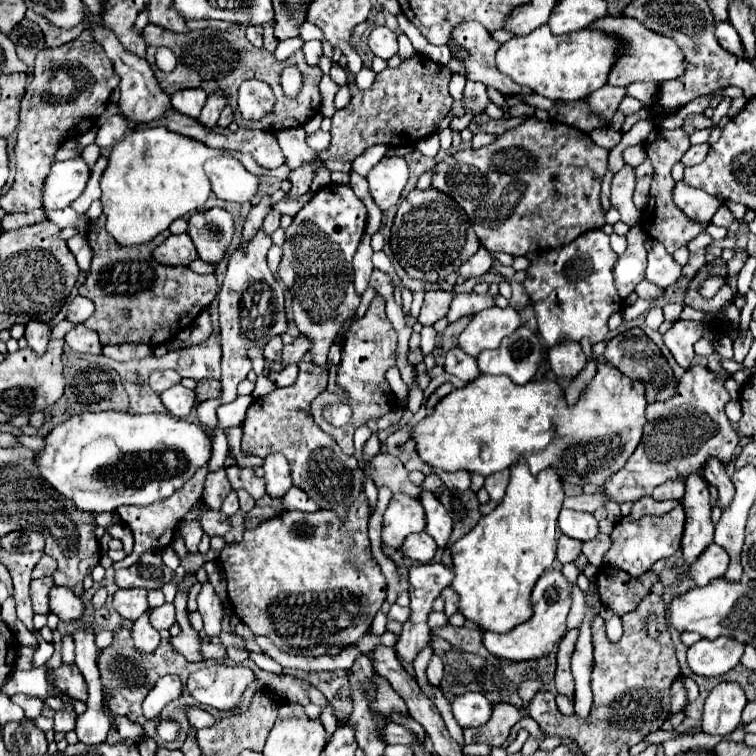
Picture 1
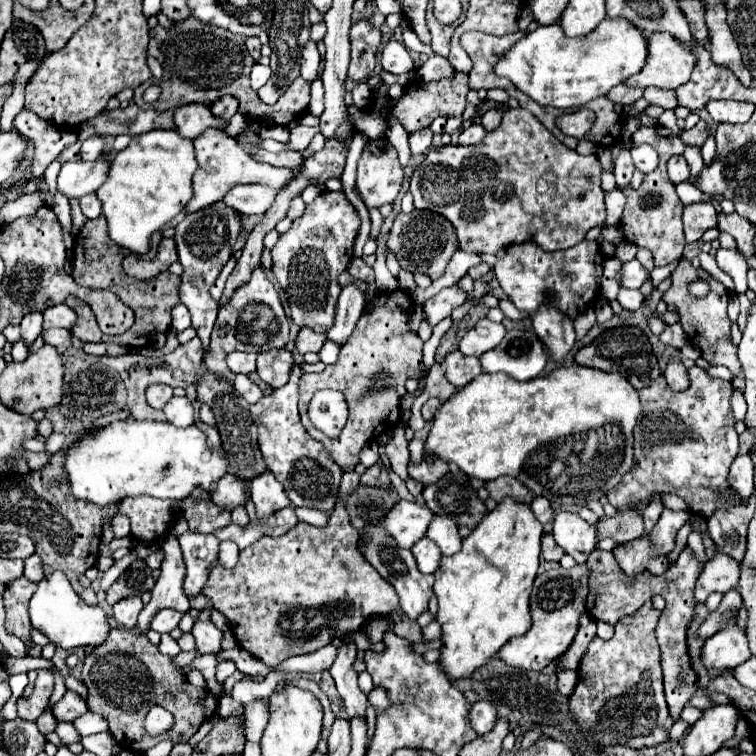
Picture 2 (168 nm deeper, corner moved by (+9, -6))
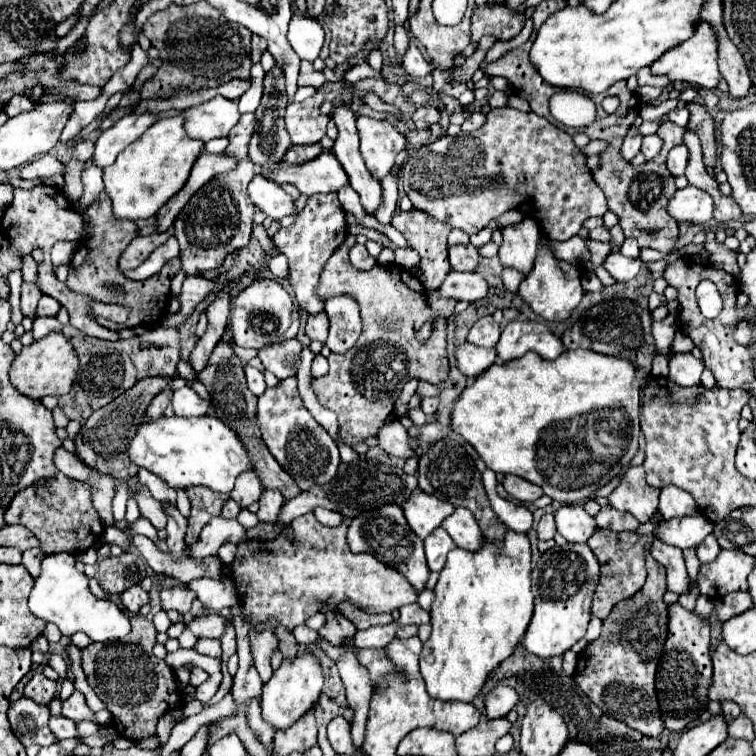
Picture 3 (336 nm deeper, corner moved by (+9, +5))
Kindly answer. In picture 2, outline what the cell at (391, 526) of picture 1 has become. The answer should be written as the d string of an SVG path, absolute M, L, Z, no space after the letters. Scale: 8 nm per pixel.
M401 499L393 511L383 519L387 533L399 543L399 547L411 549L419 539L425 537L431 519L435 517L427 505L417 505Z

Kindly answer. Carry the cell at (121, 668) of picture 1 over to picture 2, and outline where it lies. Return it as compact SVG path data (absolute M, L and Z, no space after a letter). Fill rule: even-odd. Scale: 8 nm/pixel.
M127 627L111 629L103 645L95 647L83 661L83 683L87 687L89 711L103 715L109 721L109 731L117 745L131 753L145 753L163 739L187 743L193 733L217 711L217 697L205 687L193 687L185 673L171 663L171 657L161 655L147 635L131 633ZM207 695L207 699L203 699ZM179 701L179 705L175 705ZM153 705L161 705L173 715L173 727L165 735L151 737L145 731L145 717Z

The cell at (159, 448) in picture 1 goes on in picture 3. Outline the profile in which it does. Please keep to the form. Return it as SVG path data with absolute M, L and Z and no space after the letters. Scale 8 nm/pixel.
M215 416L149 418L149 422L141 422L137 426L127 454L135 466L157 474L171 488L207 486L215 492L229 494L233 490L235 478L241 472L251 470L245 446L237 434Z

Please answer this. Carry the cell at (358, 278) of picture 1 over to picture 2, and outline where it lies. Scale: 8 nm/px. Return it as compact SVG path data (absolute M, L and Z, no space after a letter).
M357 285L343 287L339 301L337 301L337 307L335 307L335 321L333 321L327 337L337 345L345 345L347 339L351 337L365 305L367 305L365 297Z

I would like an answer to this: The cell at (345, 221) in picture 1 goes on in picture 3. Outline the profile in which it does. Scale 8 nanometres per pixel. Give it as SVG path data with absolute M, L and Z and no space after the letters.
M315 194L307 200L305 210L297 216L297 220L289 228L279 228L273 236L275 246L289 258L289 284L295 292L297 304L307 314L319 314L325 308L325 300L315 292L319 286L319 276L323 272L323 264L331 258L331 252L343 244L347 236L347 218L345 210L339 204L337 194Z

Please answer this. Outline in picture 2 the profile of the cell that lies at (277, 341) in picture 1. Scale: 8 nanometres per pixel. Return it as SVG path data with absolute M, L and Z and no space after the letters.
M269 349L257 357L257 373L273 389L283 387L289 381L293 365L295 359L289 349Z

